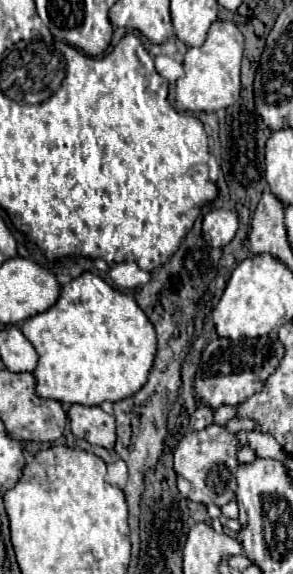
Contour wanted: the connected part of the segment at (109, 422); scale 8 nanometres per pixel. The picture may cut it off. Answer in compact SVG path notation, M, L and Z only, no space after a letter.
M73 404L67 412L71 422L71 432L75 438L83 438L89 444L113 448L115 444L115 416L103 412L99 406L79 406Z

